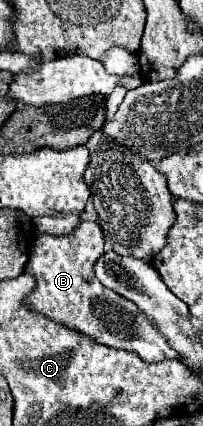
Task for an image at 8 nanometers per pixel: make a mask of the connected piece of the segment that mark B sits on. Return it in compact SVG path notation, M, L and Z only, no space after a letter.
M81 222L69 236L37 236L31 252L27 270L35 276L37 286L27 296L27 304L43 312L45 316L61 322L73 330L83 332L99 344L131 350L139 354L145 362L159 362L163 358L179 358L175 350L171 350L165 338L155 330L155 326L147 320L147 316L129 300L121 298L117 292L105 288L97 278L93 264L105 252L103 232L97 222Z

